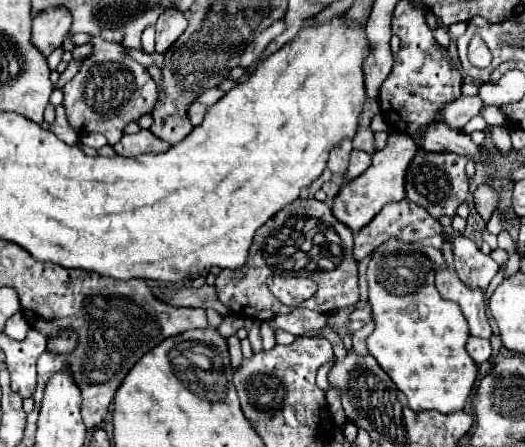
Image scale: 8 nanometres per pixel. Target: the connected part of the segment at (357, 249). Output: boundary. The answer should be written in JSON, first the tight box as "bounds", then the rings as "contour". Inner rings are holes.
{"bounds":[352,199,442,261],"contour":[[[404,199],[398,203],[388,203],[366,227],[362,227],[358,233],[354,233],[354,251],[352,253],[354,253],[356,261],[362,261],[366,255],[370,255],[378,245],[382,245],[390,237],[400,237],[402,241],[418,243],[418,241],[422,241],[426,237],[434,237],[438,233],[442,233],[442,225],[434,217],[430,217],[430,213],[426,213],[426,209]]]}

